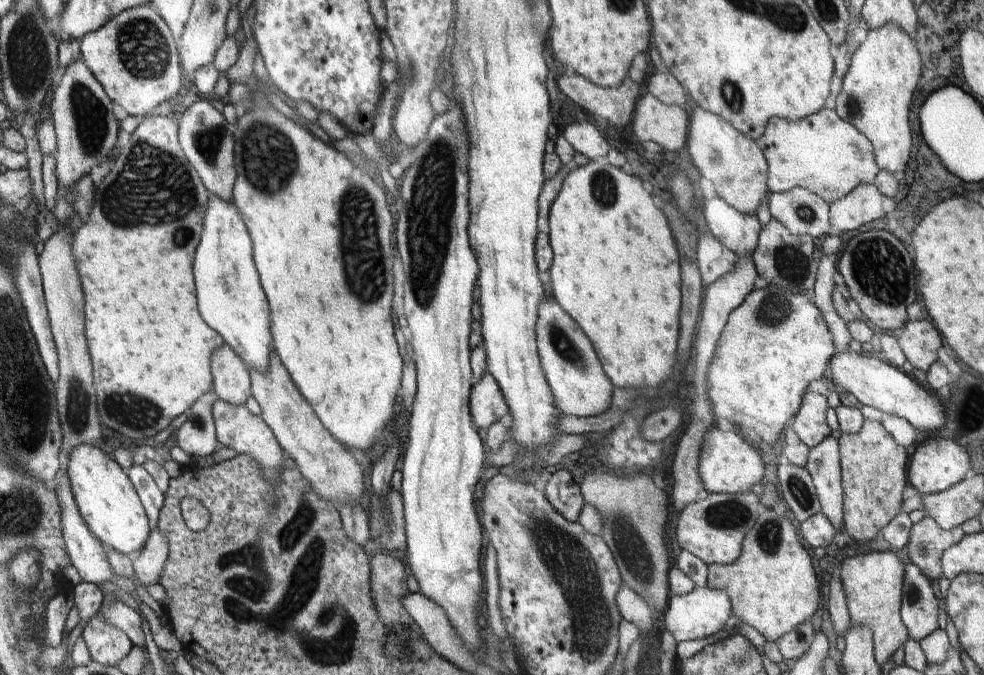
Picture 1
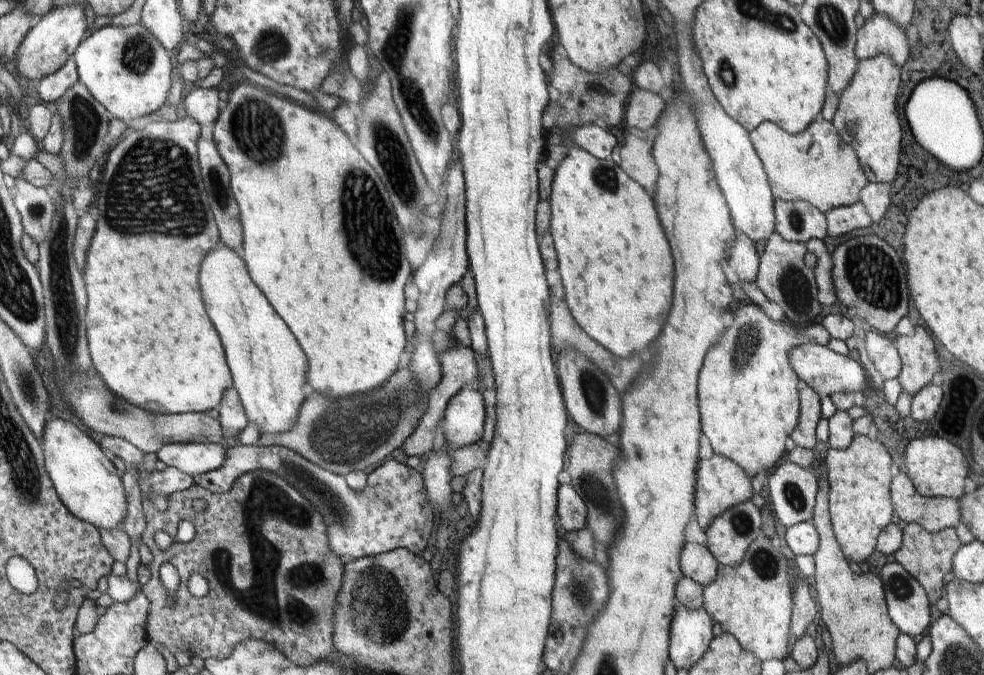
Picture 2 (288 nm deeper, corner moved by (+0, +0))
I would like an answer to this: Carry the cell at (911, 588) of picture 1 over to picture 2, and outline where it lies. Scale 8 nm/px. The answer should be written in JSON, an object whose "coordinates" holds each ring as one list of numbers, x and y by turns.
{"coordinates":[[895,560,881,568,881,584,889,620,901,634,915,636,929,628,929,600,921,584]]}

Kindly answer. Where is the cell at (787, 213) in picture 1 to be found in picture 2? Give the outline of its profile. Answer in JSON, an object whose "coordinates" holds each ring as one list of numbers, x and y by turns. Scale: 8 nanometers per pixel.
{"coordinates":[[773,202,775,234,787,242,805,244,807,240,823,240,827,236,825,214,809,202]]}

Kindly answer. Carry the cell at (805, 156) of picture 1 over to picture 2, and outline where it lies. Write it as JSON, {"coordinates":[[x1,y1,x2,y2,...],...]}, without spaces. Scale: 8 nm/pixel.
{"coordinates":[[821,116,795,136,777,128,777,124,763,122,753,128,753,132,749,132,749,142,763,164,775,200,809,202,825,214,835,208,857,204,861,188,867,186,867,178,857,160,857,154,839,138,833,124]]}

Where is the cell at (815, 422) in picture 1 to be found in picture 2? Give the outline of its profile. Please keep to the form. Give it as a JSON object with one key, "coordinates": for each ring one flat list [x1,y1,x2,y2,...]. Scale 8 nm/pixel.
{"coordinates":[[799,384,799,420,795,430,789,434,789,444,791,446,799,446,805,450,813,450,813,446,817,444,815,440,815,426,821,420,821,400,819,394,813,392,813,388,809,388,807,384]]}

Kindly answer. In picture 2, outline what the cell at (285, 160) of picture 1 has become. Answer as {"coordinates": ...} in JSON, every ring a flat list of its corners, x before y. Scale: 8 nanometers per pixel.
{"coordinates":[[235,84,233,88,229,88,229,100,225,108,219,110,211,136,213,136,213,144,219,156,223,158,229,170,229,186,231,186,229,190,231,190,233,200,239,206,239,222,243,228,243,248,239,256,243,258,253,284,261,290,261,294,267,298,271,308,279,314,279,318,285,322,285,326,291,330,297,344,301,346,307,358,309,386,317,390,319,394,327,396,329,400,357,396,357,394,365,394,375,388,381,388,389,380,389,376,397,372,399,354,405,352,405,346,407,346,407,336,403,334,403,314,405,314,403,286,409,282,413,270,403,250,403,230,395,218,395,210,391,210,387,192,377,172,367,164,367,160,361,158,359,150,351,146,345,132,331,120,329,114,305,108,285,96,279,96,279,94,275,96,275,92,269,92,255,84]]}

